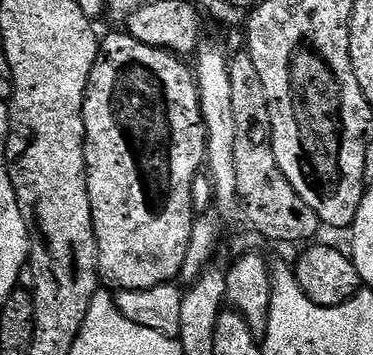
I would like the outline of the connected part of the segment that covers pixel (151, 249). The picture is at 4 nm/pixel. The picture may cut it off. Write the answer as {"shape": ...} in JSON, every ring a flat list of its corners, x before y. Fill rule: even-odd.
{"shape":[[128,31,113,32,100,41,97,50,97,61,91,70,91,78,83,106,85,123,85,173,87,190,91,198,91,218,97,239,97,274,100,283,106,289,122,292,123,290,151,290,160,284,174,283,182,275,189,243,193,237,195,209,193,206,193,183,205,164,205,123,201,113,201,99,197,93,197,78,192,67,184,59,155,46,139,42]]}

